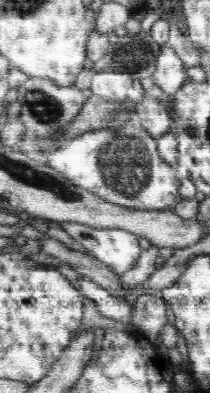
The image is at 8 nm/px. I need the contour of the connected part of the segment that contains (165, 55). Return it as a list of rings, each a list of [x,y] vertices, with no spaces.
[[[169,44],[160,46],[156,58],[156,70],[151,78],[166,94],[171,96],[178,92],[188,80],[187,68]]]

